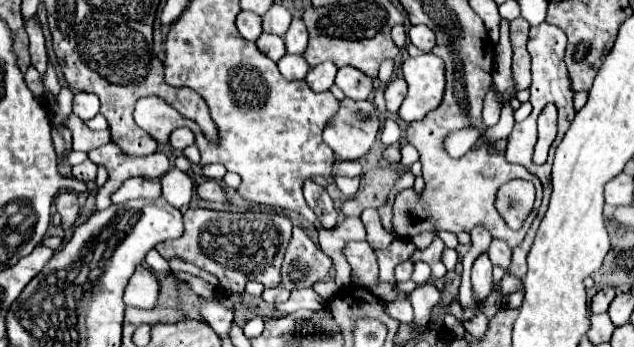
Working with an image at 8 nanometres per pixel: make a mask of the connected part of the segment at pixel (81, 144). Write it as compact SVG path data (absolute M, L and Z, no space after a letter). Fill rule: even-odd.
M69 117L67 127L73 133L73 149L77 151L93 151L95 147L101 147L109 143L109 131L91 131L79 117Z

